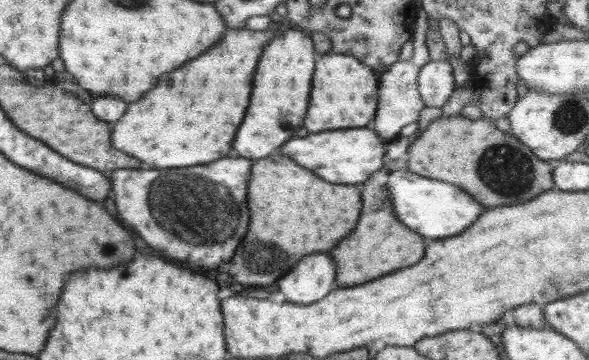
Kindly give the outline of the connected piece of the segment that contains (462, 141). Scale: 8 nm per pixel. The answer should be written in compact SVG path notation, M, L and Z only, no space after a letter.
M459 113L452 116L442 115L432 121L426 130L418 133L418 137L408 150L408 155L408 170L422 177L431 177L454 184L474 195L480 204L486 206L486 209L526 203L541 193L554 189L552 173L555 163L538 159L527 145L512 134L500 131L496 128L494 120L485 117L470 119Z

